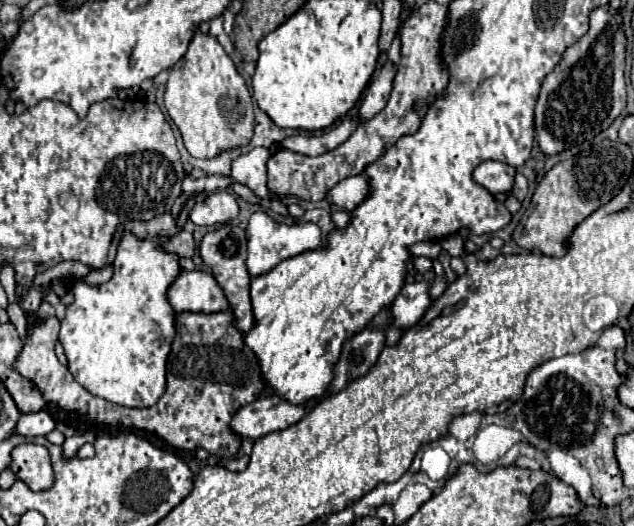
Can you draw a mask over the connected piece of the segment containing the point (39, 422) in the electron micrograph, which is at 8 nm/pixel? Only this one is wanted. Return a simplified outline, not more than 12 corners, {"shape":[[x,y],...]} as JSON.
{"shape":[[49,411],[21,415],[17,433],[45,437],[55,429]]}

